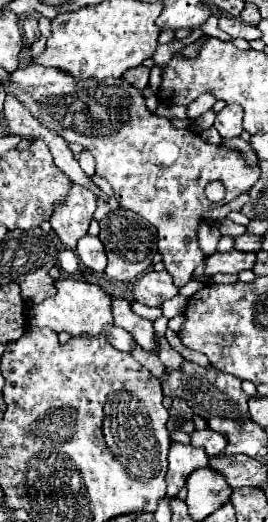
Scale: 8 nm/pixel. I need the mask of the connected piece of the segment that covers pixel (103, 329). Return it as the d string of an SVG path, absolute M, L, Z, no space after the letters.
M67 277L67 279L57 279L55 289L57 289L57 293L53 297L43 299L41 303L37 303L33 307L33 319L31 319L33 325L49 327L55 333L67 331L73 337L77 337L77 335L87 335L87 337L105 335L109 339L109 343L119 351L131 351L135 347L133 337L113 325L111 297L107 293L103 293L103 289L99 285L91 285L91 283Z

